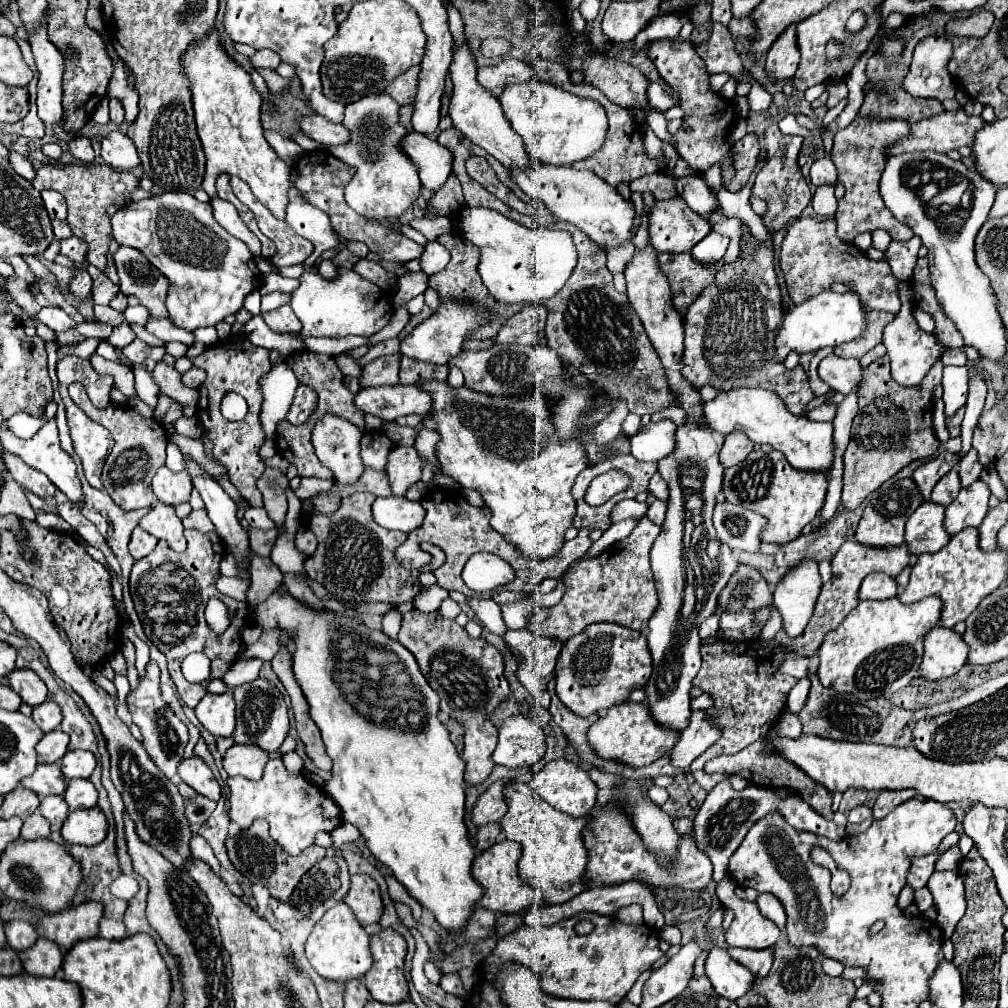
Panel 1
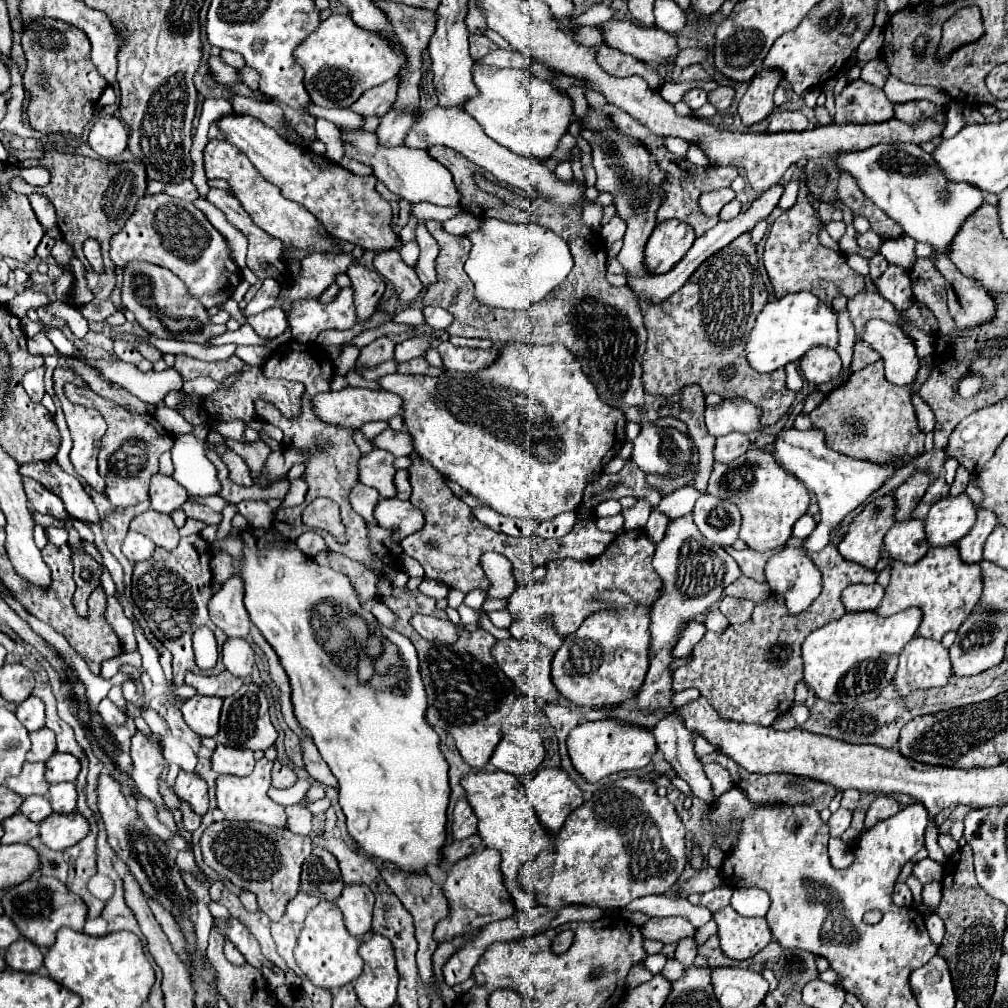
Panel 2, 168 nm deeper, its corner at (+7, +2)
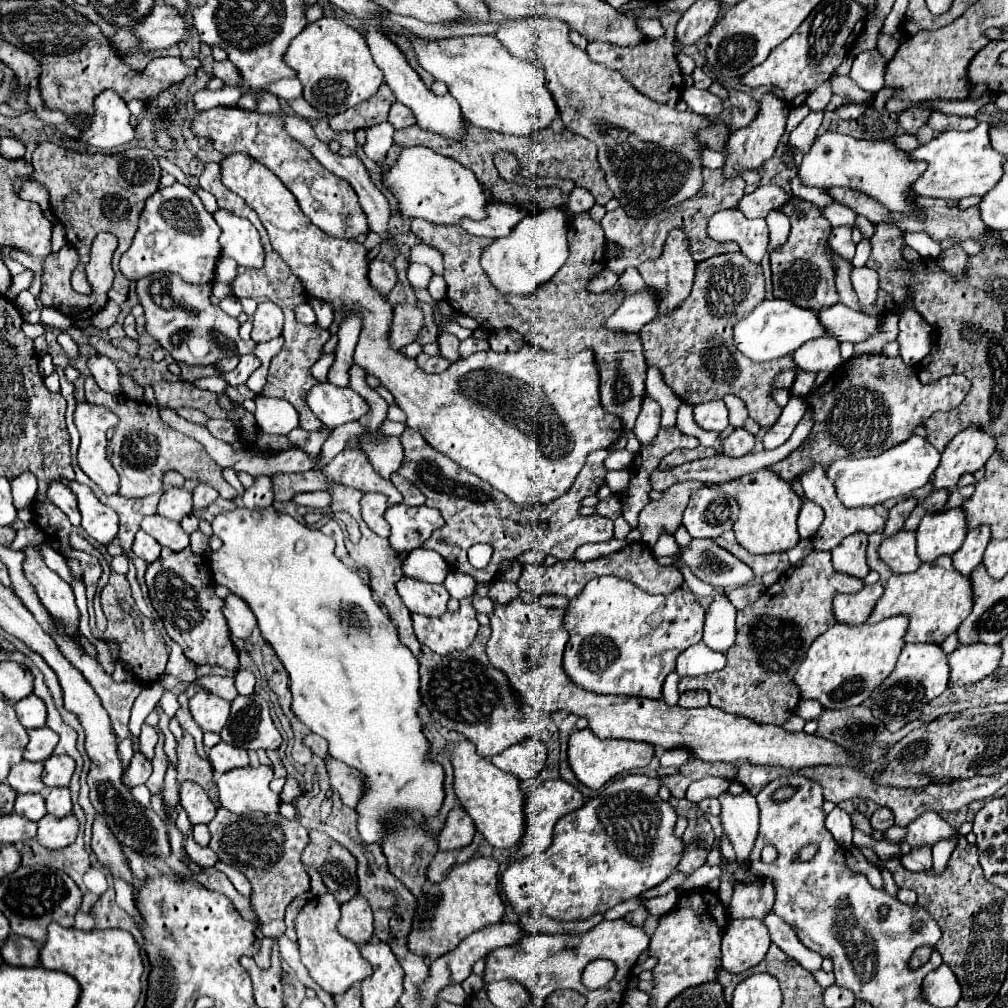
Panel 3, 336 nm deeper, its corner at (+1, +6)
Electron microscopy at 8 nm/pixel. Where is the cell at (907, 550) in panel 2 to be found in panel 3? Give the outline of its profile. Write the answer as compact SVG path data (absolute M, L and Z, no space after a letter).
M899 530L897 534L883 538L879 556L883 562L891 566L895 574L913 572L921 566L921 558L917 558L917 538L915 530Z

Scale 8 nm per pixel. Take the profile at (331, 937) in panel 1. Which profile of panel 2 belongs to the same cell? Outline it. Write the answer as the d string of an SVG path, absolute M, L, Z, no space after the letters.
M321 900L309 910L304 921L301 925L296 925L299 933L295 946L295 962L303 970L303 974L315 986L325 990L337 990L349 982L355 982L363 970L363 960L357 954L361 942L355 936L347 934L341 910L335 906L335 902Z

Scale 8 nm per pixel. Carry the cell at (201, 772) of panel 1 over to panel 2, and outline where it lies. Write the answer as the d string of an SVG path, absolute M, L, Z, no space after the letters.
M179 772L175 786L173 786L175 794L187 802L191 806L191 810L199 816L207 814L209 808L209 796L207 796L207 784L203 782L203 778L195 772Z

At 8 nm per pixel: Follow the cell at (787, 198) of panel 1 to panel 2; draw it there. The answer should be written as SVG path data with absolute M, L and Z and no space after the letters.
M777 112L771 116L767 132L779 132L779 130L807 130L807 116L801 112Z

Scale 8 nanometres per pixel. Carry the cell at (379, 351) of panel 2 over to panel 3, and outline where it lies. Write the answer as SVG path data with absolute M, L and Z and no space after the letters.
M401 304L393 310L393 322L389 328L389 344L391 348L399 350L405 344L411 344L417 338L417 332L421 328L423 312L415 306Z

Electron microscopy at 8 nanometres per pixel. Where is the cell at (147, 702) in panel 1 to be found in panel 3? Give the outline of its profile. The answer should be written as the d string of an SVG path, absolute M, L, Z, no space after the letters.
M137 752L133 758L131 758L131 764L129 768L125 770L125 776L123 776L123 782L127 786L133 786L133 784L143 784L153 772L153 766L151 766L151 760L143 754L143 752Z

